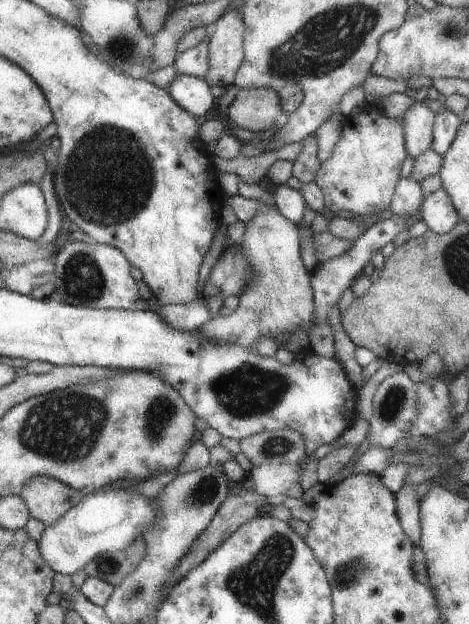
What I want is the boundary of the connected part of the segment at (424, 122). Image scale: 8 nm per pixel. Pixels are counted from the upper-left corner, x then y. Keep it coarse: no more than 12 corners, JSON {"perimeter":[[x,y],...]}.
{"perimeter":[[420,95],[406,109],[403,137],[407,155],[430,149],[435,113]]}

